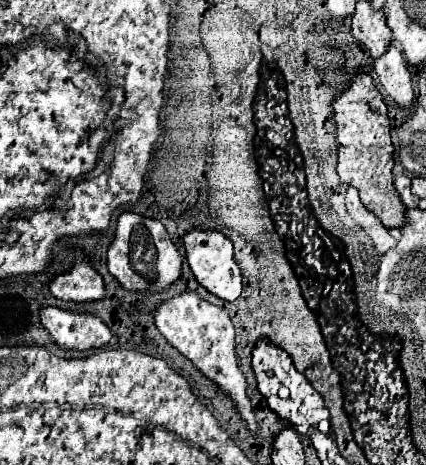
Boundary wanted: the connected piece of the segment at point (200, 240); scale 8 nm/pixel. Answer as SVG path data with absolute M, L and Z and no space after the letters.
M196 225L184 235L184 247L186 247L188 265L190 265L194 277L198 279L200 285L204 285L210 293L214 293L216 297L226 299L226 301L234 301L234 299L240 297L240 293L242 293L242 275L240 275L240 269L234 261L232 241L228 237L224 237L224 233L220 233L214 227Z

